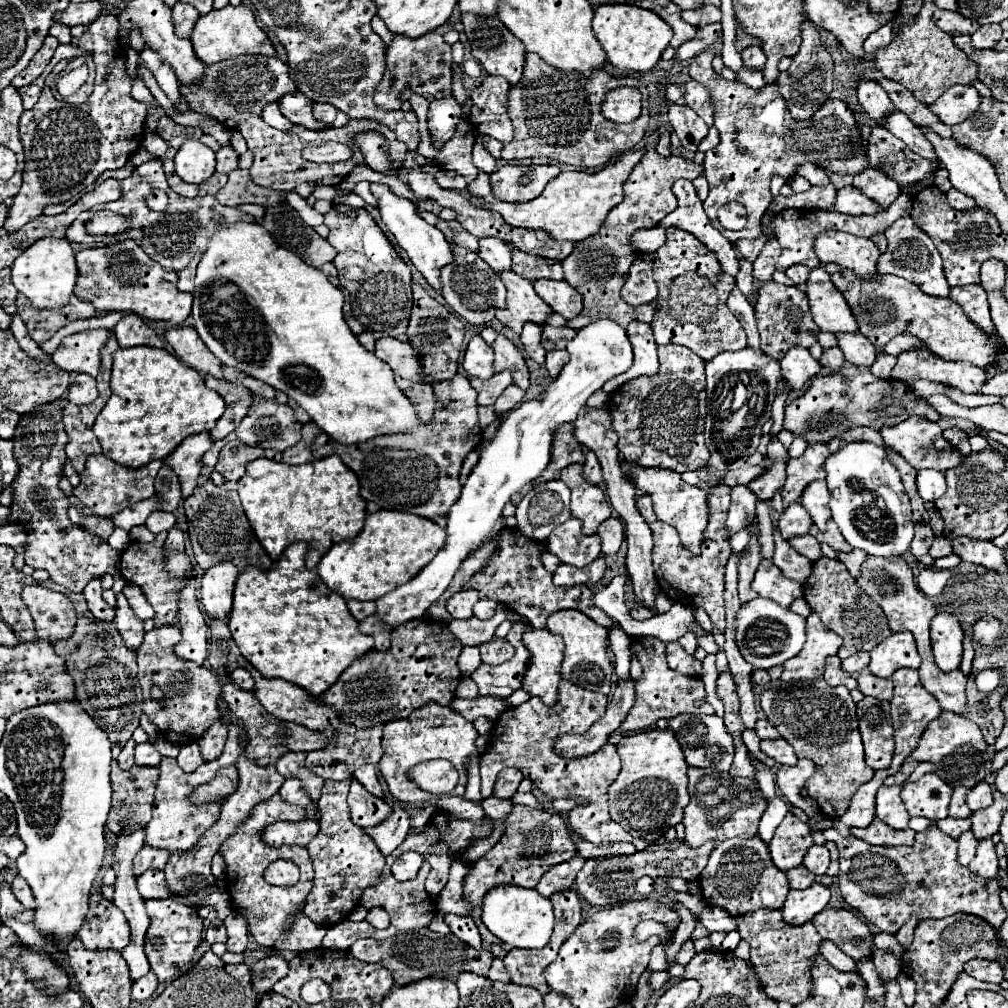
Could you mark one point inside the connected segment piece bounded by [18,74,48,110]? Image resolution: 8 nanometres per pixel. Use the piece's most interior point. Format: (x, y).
(30, 94)

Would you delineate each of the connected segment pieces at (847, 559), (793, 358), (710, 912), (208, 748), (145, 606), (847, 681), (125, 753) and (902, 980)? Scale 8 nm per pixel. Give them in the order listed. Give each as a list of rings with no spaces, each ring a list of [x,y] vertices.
[[[854,548],[852,552],[836,552],[836,554],[838,554],[838,560],[842,560],[842,562],[846,564],[848,572],[850,572],[852,576],[860,574],[860,564],[862,564],[862,560],[866,558],[866,552]]]
[[[792,348],[782,360],[782,376],[784,380],[790,384],[792,392],[800,392],[802,386],[822,370],[822,366],[810,356],[810,352],[806,348]]]
[[[704,908],[698,914],[698,920],[710,930],[710,932],[732,932],[738,928],[736,918],[726,914],[722,908]]]
[[[216,720],[216,722],[202,734],[202,738],[198,740],[198,744],[200,744],[200,750],[202,750],[204,760],[208,760],[208,762],[210,762],[210,760],[216,760],[216,758],[222,754],[226,734],[228,734],[228,730],[226,730],[226,726],[224,726],[220,720]]]
[[[126,586],[126,588],[124,588],[124,596],[128,598],[132,610],[136,612],[136,616],[138,616],[140,620],[150,620],[150,618],[154,618],[154,610],[152,610],[152,606],[146,602],[146,598],[144,598],[144,594],[142,594],[140,588],[136,588],[136,586]]]
[[[830,656],[830,658],[826,658],[824,680],[826,680],[830,686],[844,684],[848,690],[852,690],[852,688],[856,688],[856,686],[858,686],[856,678],[852,678],[848,672],[844,672],[844,670],[842,670],[842,666],[840,666],[840,658],[838,658],[838,656]]]
[[[130,740],[124,748],[122,748],[122,752],[120,752],[120,756],[118,756],[118,764],[120,764],[120,768],[122,770],[128,770],[132,764],[134,764],[134,740]]]
[[[900,974],[896,980],[898,980],[900,988],[902,988],[902,998],[904,998],[904,1002],[906,1002],[908,1006],[912,1006],[912,1004],[914,1004],[914,994],[916,994],[915,982],[912,982],[906,974]]]

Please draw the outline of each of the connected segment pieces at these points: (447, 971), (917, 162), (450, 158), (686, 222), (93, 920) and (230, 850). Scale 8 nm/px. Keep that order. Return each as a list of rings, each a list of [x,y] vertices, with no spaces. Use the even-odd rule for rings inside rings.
[[[428,928],[422,930],[410,930],[396,934],[388,940],[374,940],[374,938],[362,938],[356,944],[356,958],[364,962],[376,962],[382,964],[390,970],[394,982],[398,986],[406,986],[410,982],[422,980],[422,978],[448,978],[456,980],[458,974],[464,972],[474,972],[478,976],[486,976],[490,964],[492,964],[492,952],[488,950],[474,950],[462,940],[458,940],[454,934],[436,934]]]
[[[878,124],[870,130],[866,158],[888,178],[894,178],[900,190],[922,182],[926,176],[934,174],[940,168],[938,162],[926,162],[926,158],[916,156],[902,140],[894,138],[886,128]]]
[[[414,94],[414,98],[410,98],[408,102],[412,104],[412,110],[416,112],[418,122],[420,122],[420,128],[418,128],[420,130],[420,146],[418,146],[420,154],[428,160],[438,162],[442,170],[452,170],[464,176],[466,182],[472,182],[478,176],[478,170],[472,164],[472,146],[474,146],[478,130],[468,120],[460,118],[454,138],[450,138],[450,142],[436,146],[436,142],[430,138],[427,124],[430,100]]]
[[[680,178],[678,182],[674,182],[674,194],[678,198],[678,208],[670,216],[666,216],[660,222],[660,226],[662,228],[676,226],[694,234],[702,244],[706,244],[712,252],[716,252],[722,272],[736,276],[740,270],[740,260],[736,258],[736,250],[716,228],[712,228],[692,182]]]
[[[96,892],[90,896],[90,910],[78,938],[88,950],[122,950],[130,942],[130,928],[114,902]]]
[[[274,794],[270,800],[264,800],[262,804],[256,804],[252,814],[240,824],[240,828],[220,846],[220,854],[226,860],[228,872],[226,872],[226,882],[228,882],[228,892],[232,896],[232,906],[236,912],[240,912],[250,926],[250,934],[256,938],[258,944],[262,946],[276,946],[280,950],[290,950],[290,952],[306,952],[312,948],[318,948],[326,928],[316,926],[306,914],[298,916],[298,922],[294,926],[286,926],[286,918],[298,910],[298,906],[306,904],[306,896],[310,892],[310,882],[312,878],[306,878],[306,888],[280,888],[280,886],[270,886],[264,880],[264,870],[268,864],[274,860],[282,858],[282,852],[286,848],[270,848],[262,842],[260,831],[266,824],[278,821],[298,822],[307,818],[304,808],[292,806],[280,798],[280,794]]]

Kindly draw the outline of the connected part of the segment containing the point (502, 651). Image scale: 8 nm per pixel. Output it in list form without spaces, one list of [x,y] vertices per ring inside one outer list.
[[[492,636],[492,640],[480,644],[478,648],[482,654],[482,662],[486,664],[502,664],[514,656],[514,648],[510,646],[510,642],[498,636]]]

